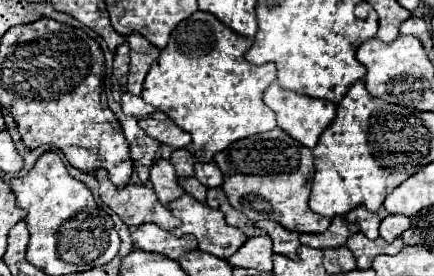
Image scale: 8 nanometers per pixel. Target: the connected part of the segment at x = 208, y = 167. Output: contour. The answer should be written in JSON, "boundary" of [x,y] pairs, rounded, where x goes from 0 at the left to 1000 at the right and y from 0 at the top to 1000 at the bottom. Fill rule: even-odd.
{"boundary":[[[484,587],[484,594],[452,594],[452,630],[447,630],[475,681],[493,681],[512,667],[512,623],[507,609]]]}

